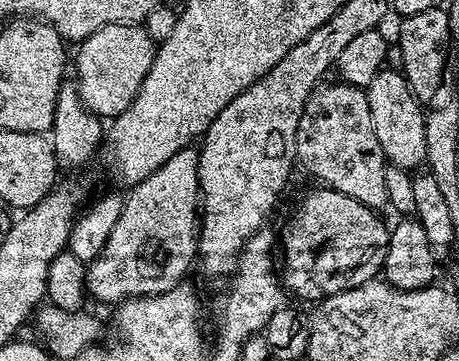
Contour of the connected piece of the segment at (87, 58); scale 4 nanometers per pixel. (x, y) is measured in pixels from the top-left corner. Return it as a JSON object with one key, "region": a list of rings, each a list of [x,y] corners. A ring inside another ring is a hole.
{"region":[[[110,24],[106,28],[98,28],[89,38],[83,39],[79,43],[80,51],[76,54],[76,72],[78,74],[78,89],[80,98],[84,101],[84,106],[93,114],[104,120],[114,120],[138,96],[143,86],[143,81],[147,78],[147,73],[152,68],[152,62],[156,59],[157,43],[152,42],[150,35],[144,31],[145,27],[140,24],[127,26],[126,24]]]}

